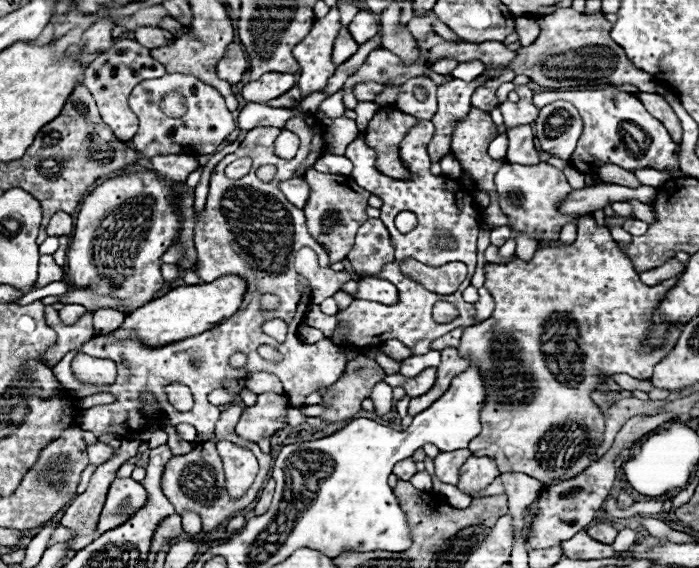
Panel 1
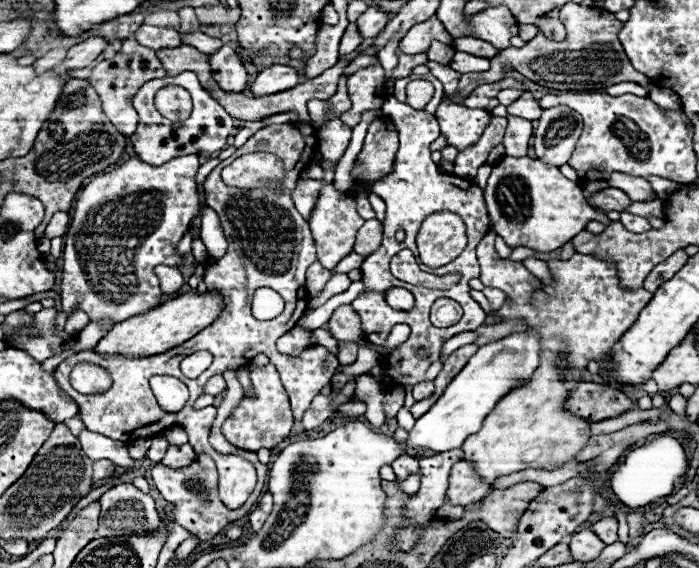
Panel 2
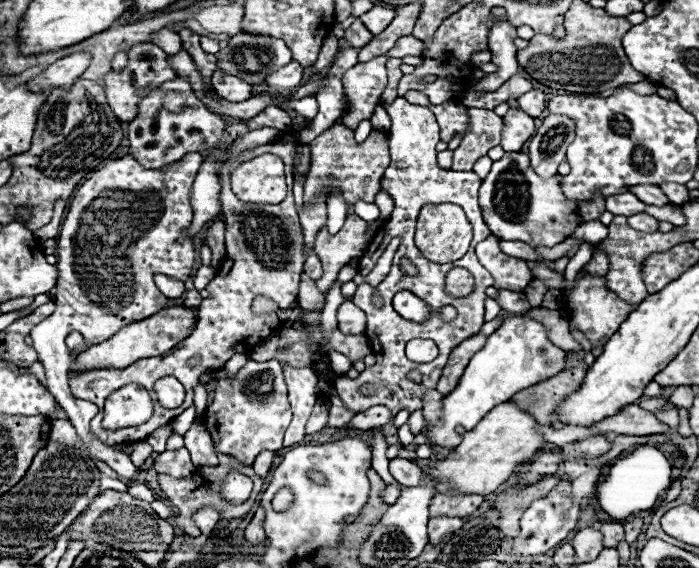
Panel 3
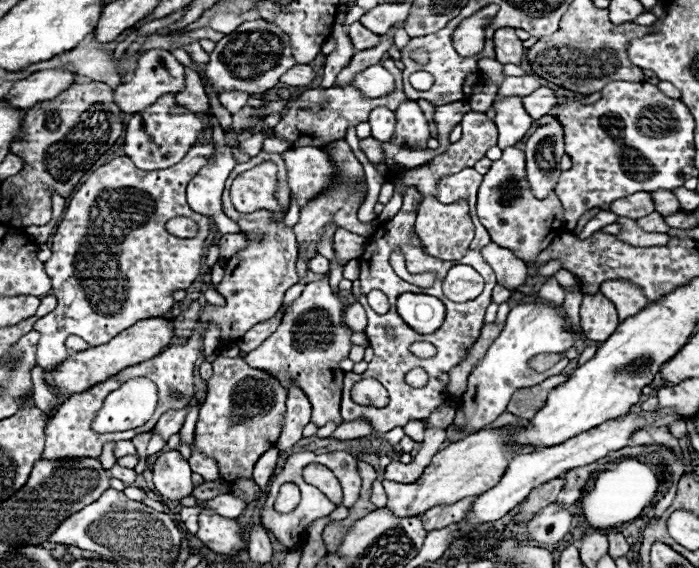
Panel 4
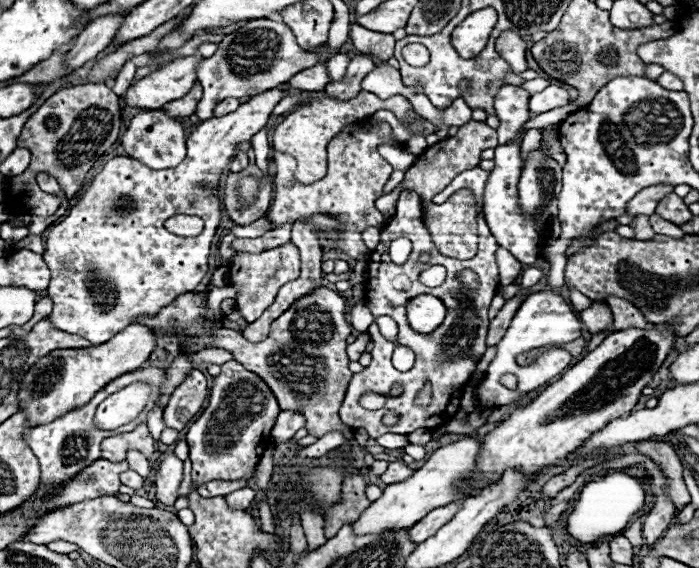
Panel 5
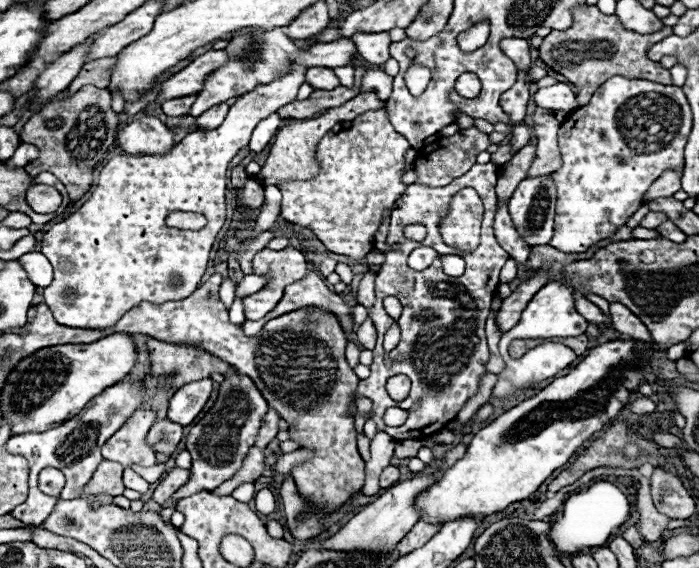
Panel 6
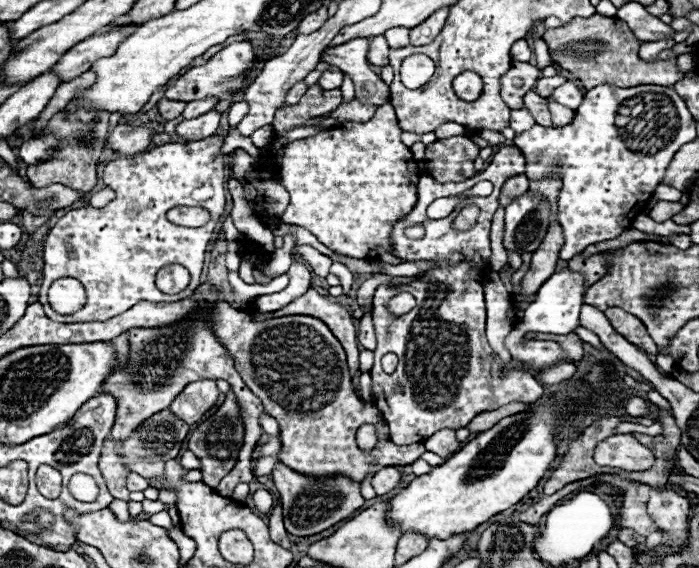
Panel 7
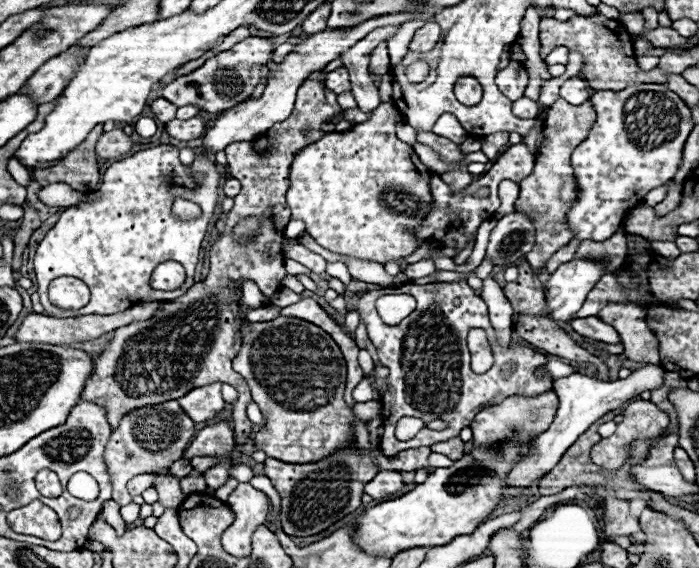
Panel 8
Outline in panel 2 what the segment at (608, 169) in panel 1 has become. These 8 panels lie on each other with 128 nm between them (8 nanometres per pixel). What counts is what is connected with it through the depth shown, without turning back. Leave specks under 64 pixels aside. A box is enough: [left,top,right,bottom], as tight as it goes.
[608,172,656,202]

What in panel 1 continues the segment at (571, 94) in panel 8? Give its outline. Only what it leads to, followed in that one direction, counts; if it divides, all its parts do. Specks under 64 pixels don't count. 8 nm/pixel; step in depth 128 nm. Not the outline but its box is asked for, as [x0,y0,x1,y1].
[500,86,540,128]

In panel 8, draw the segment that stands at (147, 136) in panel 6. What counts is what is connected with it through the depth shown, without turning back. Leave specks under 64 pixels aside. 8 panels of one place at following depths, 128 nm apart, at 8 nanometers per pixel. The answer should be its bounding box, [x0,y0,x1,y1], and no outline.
[96,128,132,158]

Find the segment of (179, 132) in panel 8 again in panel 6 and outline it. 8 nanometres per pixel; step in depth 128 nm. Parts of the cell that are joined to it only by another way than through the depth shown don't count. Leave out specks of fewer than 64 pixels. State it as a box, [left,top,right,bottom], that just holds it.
[196,104,228,130]

